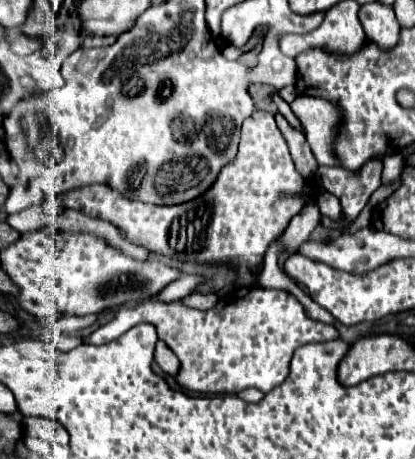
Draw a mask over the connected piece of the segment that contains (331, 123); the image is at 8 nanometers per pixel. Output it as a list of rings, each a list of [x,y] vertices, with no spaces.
[[[298,97],[290,103],[292,113],[302,125],[302,133],[316,157],[318,166],[339,166],[332,153],[332,139],[336,137],[338,109],[324,99]]]

